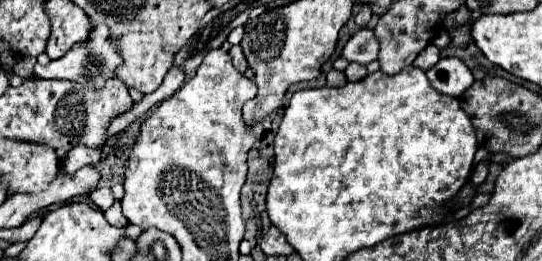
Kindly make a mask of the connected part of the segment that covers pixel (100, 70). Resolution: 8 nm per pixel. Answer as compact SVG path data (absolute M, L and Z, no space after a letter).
M98 26L96 32L90 34L88 40L78 42L74 48L70 48L60 60L52 60L48 66L34 66L34 74L38 78L64 78L80 84L92 84L92 88L102 88L106 80L112 80L116 74L114 70L122 64L122 56L116 52L114 44L110 42L110 30L106 26Z

